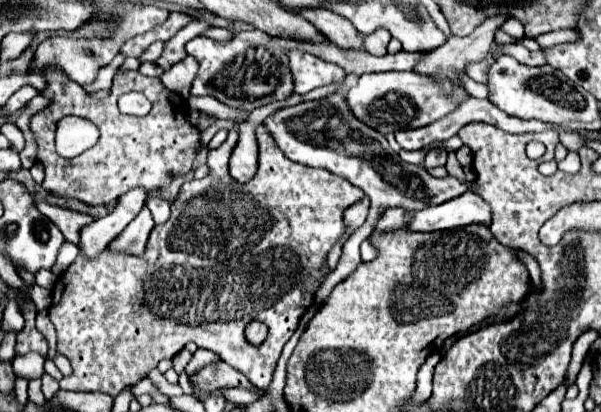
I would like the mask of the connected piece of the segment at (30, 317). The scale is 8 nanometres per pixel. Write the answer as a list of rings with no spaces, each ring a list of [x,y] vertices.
[[[26,302],[22,308],[22,316],[26,320],[26,326],[22,332],[18,332],[18,342],[16,342],[16,354],[26,354],[26,352],[48,352],[46,338],[36,330],[34,326],[34,304]]]

